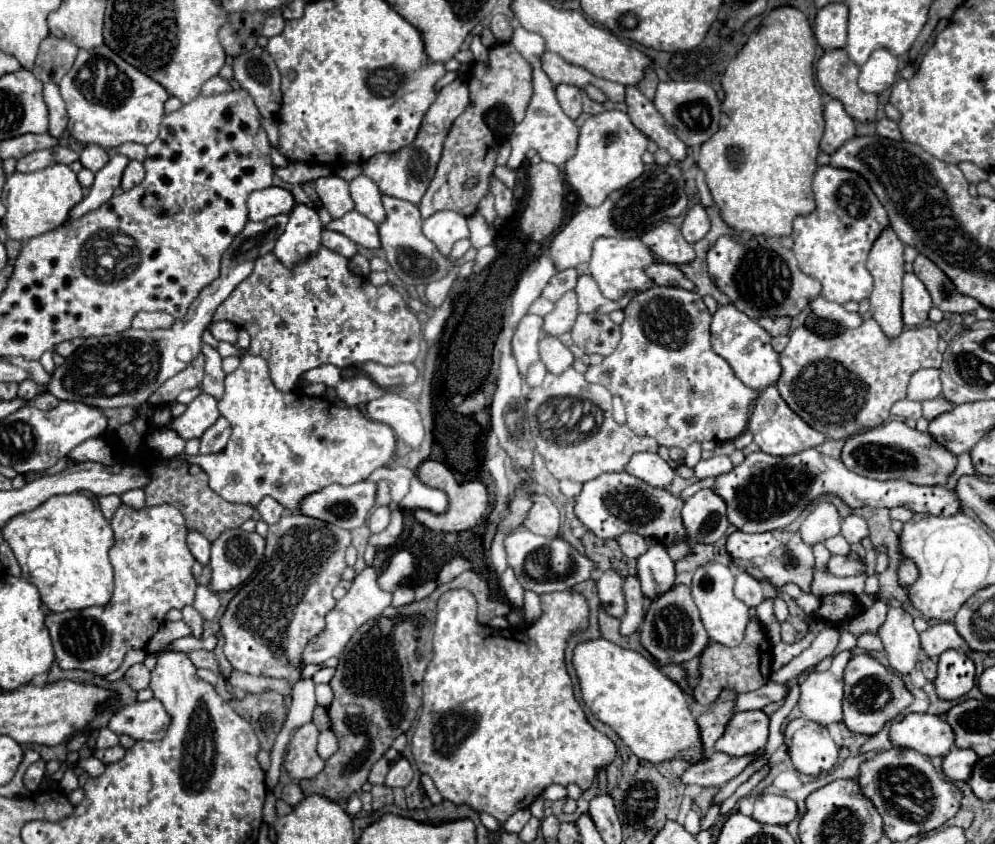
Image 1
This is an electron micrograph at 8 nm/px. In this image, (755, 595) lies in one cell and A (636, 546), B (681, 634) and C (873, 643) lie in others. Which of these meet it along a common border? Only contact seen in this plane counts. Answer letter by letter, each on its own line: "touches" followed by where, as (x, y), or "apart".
A: apart
B: apart
C: apart

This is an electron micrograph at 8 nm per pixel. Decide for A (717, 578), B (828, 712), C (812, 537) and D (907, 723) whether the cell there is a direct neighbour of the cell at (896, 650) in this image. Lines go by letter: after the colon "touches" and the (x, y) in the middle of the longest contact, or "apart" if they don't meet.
A: apart
B: apart
C: apart
D: apart

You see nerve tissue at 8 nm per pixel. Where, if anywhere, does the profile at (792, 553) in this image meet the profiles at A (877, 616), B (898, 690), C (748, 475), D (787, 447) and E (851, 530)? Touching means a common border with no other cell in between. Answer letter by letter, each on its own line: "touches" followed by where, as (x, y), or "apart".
A: apart
B: apart
C: touches (759, 533)
D: apart
E: apart

